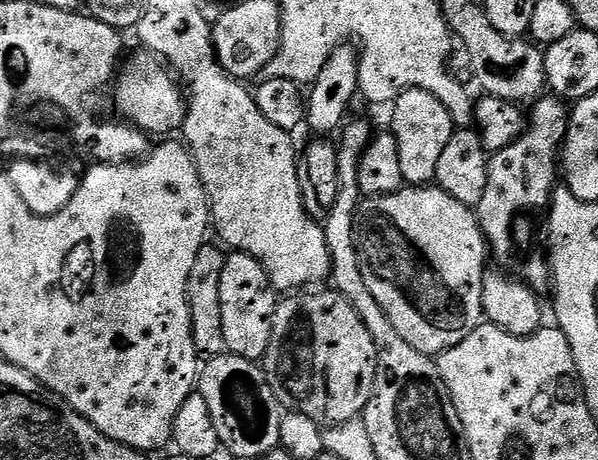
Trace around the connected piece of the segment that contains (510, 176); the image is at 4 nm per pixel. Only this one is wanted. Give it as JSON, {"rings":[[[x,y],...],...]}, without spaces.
{"rings":[[[555,95],[541,96],[531,109],[530,124],[523,136],[502,152],[491,154],[488,162],[488,187],[478,206],[478,220],[490,246],[491,256],[493,253],[497,263],[501,265],[497,266],[518,275],[519,280],[533,289],[543,291],[550,285],[549,258],[540,253],[516,253],[516,237],[520,241],[526,240],[532,233],[531,213],[535,209],[549,208],[554,196],[552,188],[556,185],[556,177],[558,181],[564,139],[570,126],[570,109]]]}

